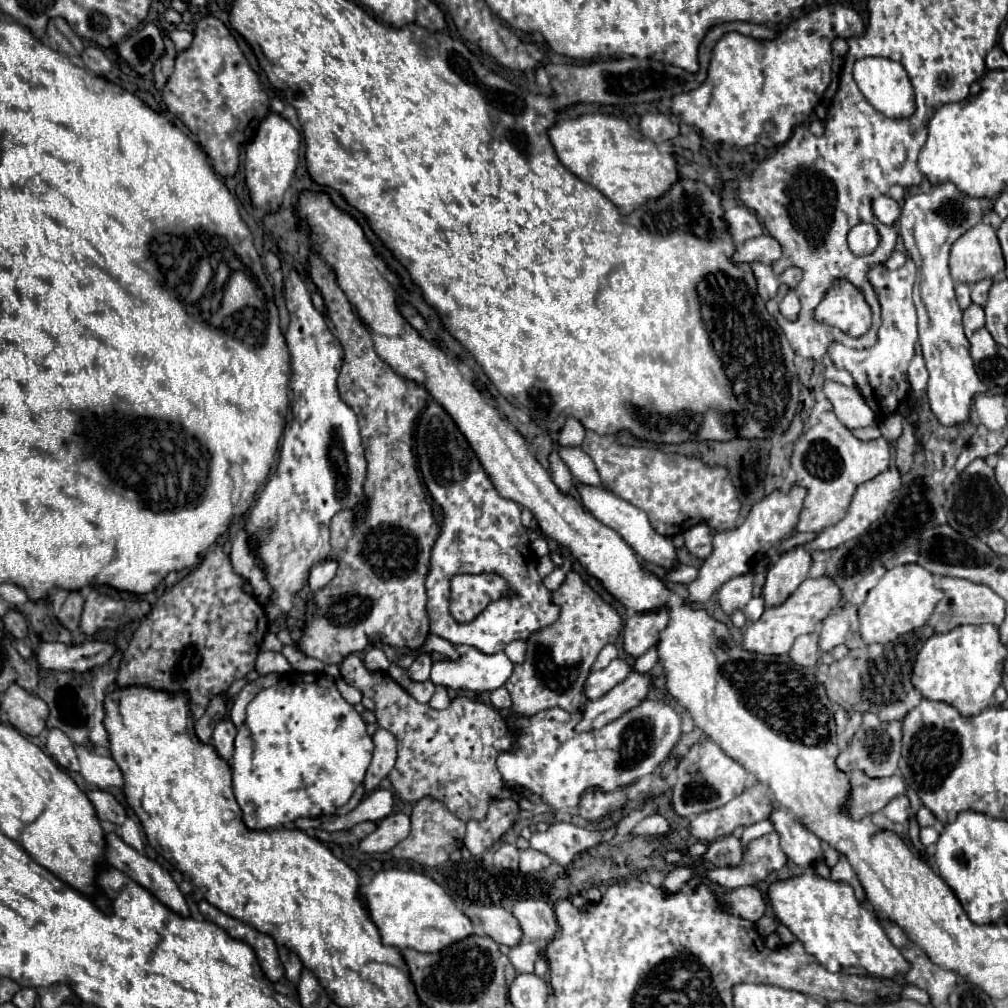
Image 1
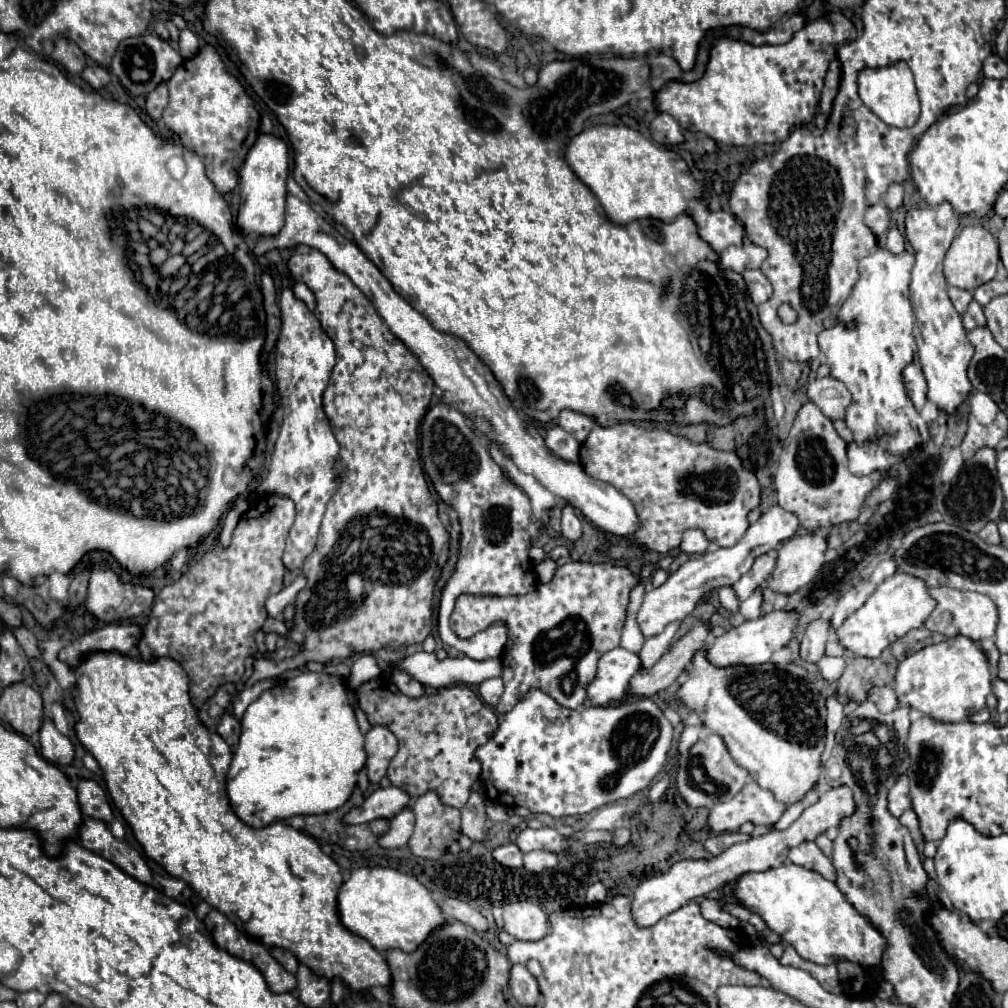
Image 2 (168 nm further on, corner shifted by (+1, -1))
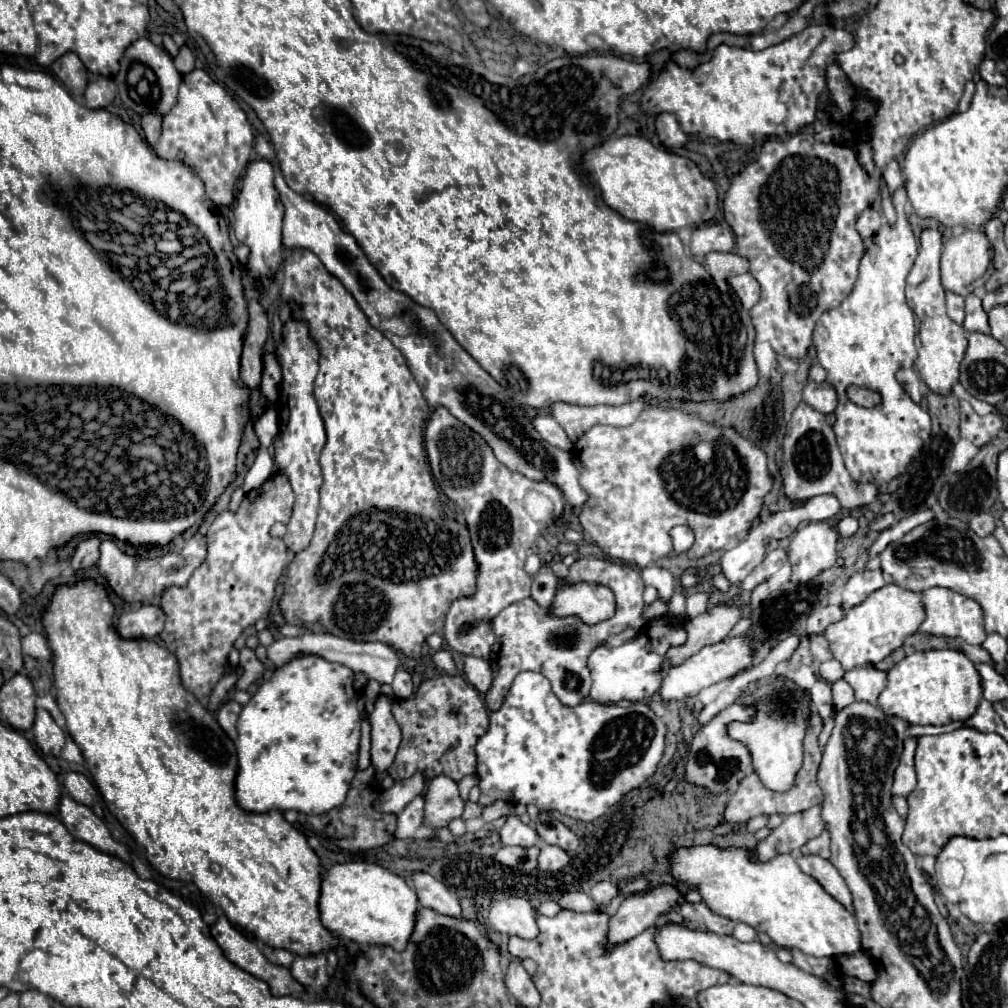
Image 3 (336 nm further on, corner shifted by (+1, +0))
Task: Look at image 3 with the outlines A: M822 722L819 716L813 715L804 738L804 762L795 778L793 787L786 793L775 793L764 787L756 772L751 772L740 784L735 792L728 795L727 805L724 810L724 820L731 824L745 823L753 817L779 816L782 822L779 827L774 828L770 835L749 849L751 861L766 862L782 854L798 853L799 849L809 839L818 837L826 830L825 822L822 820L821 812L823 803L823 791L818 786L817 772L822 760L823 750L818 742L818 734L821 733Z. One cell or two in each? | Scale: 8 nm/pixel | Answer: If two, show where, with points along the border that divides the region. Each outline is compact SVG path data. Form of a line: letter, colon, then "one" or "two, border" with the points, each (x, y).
A: two, border (820, 805), (816, 804), (781, 817)

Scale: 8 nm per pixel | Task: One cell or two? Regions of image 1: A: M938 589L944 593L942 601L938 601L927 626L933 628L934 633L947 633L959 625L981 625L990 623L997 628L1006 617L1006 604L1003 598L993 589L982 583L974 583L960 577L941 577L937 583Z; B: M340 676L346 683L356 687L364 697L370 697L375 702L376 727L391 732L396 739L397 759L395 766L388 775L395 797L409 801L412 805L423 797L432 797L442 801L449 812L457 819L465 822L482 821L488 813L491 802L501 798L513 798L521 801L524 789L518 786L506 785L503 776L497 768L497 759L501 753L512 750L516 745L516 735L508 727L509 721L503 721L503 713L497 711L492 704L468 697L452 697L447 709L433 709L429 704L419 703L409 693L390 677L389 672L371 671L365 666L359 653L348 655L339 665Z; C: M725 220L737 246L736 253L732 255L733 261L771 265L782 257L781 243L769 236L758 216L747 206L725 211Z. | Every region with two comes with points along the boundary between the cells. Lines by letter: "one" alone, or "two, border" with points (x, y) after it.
A: one
B: one
C: two, border (765, 231), (759, 236), (745, 240), (737, 247)

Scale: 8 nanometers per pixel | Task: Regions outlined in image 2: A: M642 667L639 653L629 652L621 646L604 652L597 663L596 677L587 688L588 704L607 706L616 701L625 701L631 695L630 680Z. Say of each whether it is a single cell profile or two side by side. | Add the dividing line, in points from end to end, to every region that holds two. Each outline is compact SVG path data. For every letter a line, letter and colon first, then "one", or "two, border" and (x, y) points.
A: one

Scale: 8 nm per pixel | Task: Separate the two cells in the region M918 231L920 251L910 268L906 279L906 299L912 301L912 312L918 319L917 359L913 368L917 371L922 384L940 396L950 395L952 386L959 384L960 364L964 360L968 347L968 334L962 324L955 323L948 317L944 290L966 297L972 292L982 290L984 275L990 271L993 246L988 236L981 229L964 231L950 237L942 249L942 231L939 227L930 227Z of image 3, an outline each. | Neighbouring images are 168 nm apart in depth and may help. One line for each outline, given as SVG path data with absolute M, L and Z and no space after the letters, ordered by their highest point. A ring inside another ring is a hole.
M930 227L918 231L920 251L910 268L906 279L906 299L912 301L912 312L918 319L917 359L913 368L917 371L922 384L940 396L950 395L952 386L959 384L960 364L964 360L968 347L968 334L962 324L955 323L948 317L941 283L942 231L939 227Z
M981 229L964 231L960 235L950 237L941 254L941 283L944 290L948 289L948 291L953 291L962 297L978 291L976 287L982 290L984 275L990 271L990 263L993 263L992 248L988 236Z

